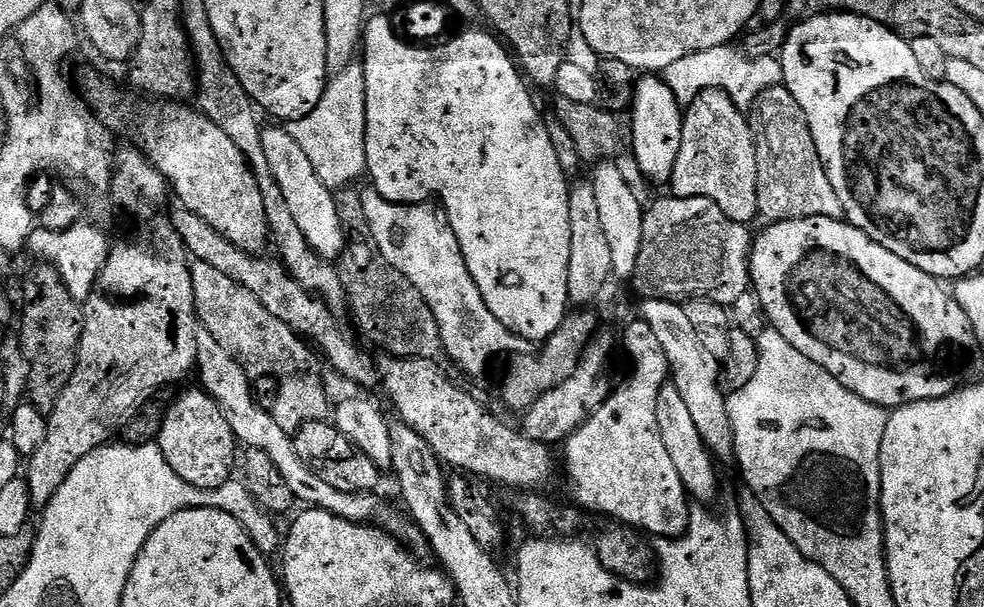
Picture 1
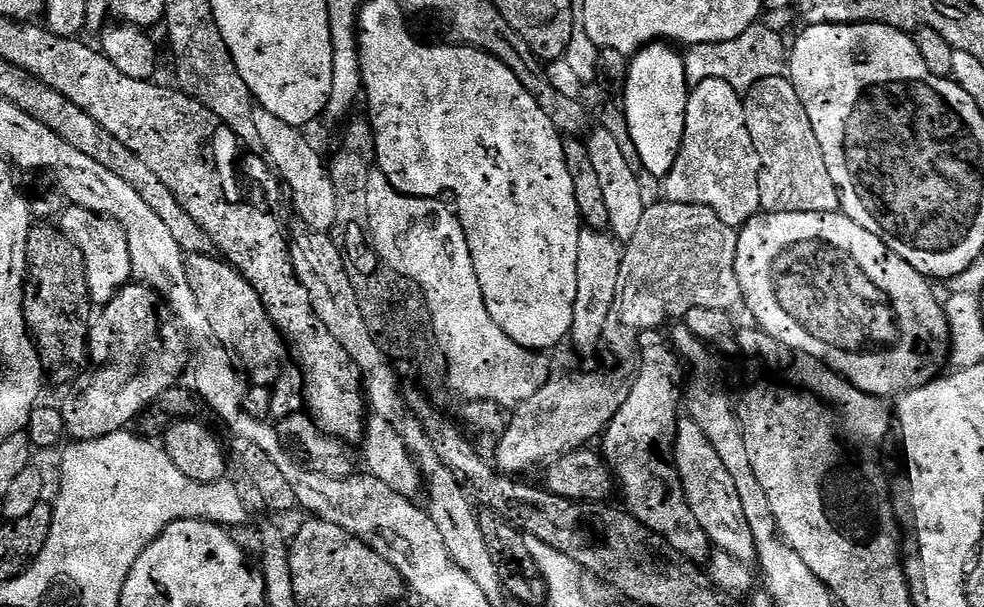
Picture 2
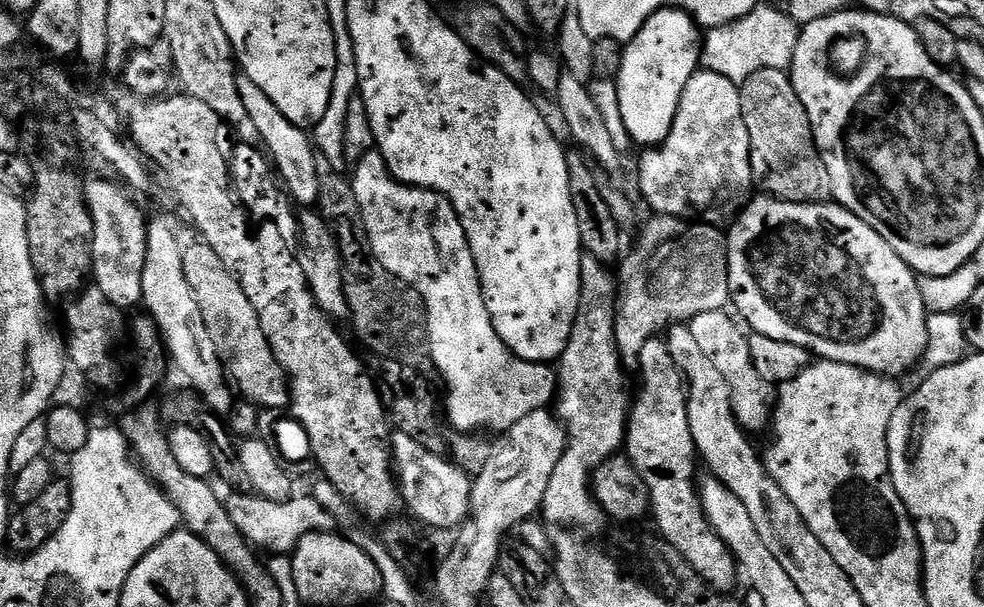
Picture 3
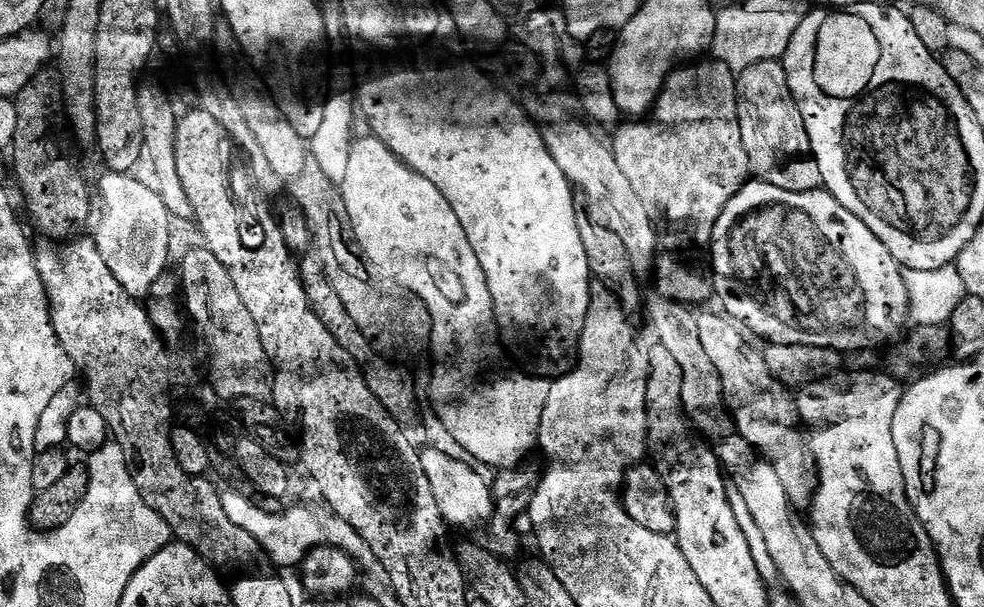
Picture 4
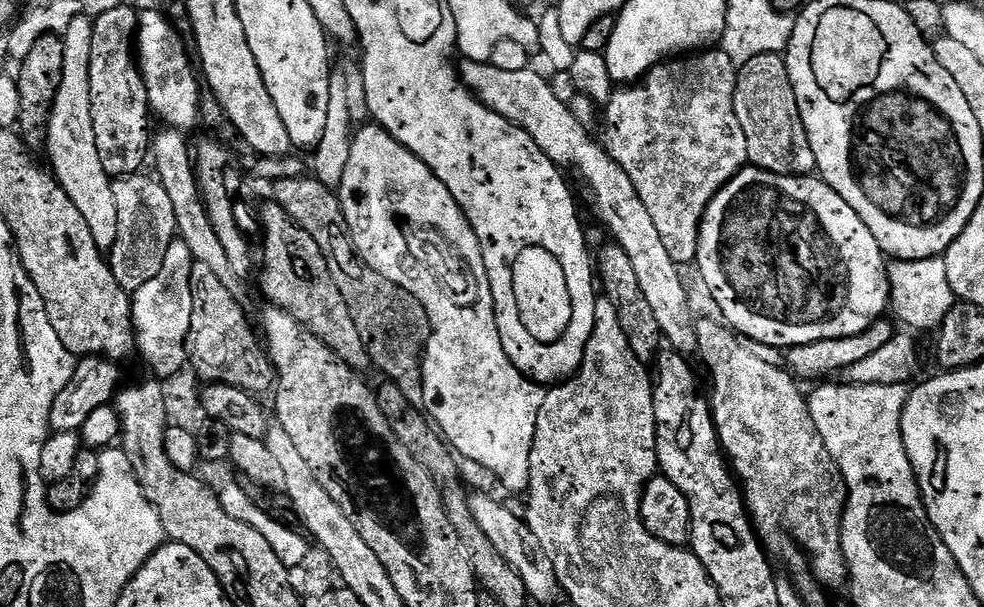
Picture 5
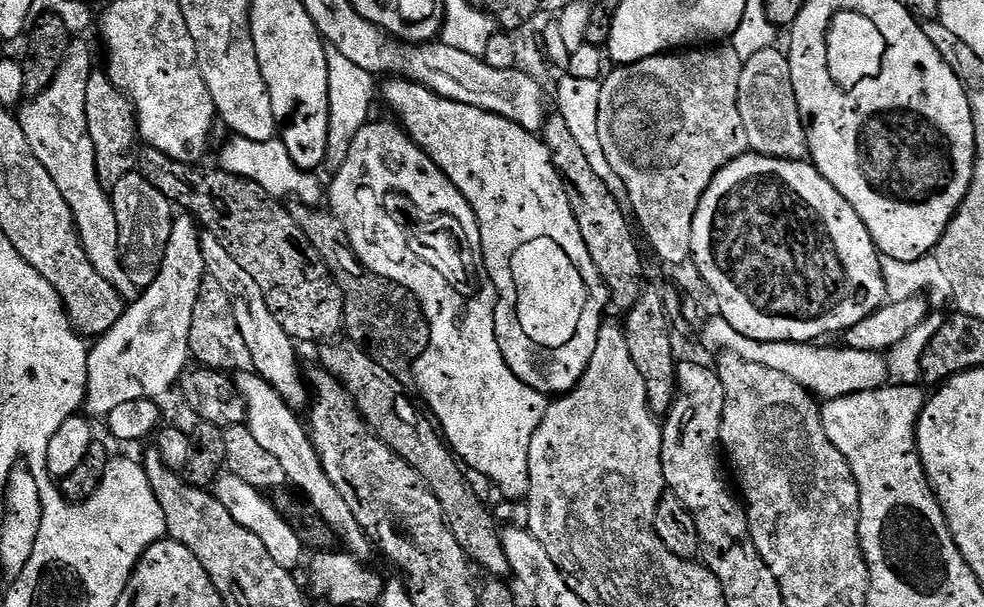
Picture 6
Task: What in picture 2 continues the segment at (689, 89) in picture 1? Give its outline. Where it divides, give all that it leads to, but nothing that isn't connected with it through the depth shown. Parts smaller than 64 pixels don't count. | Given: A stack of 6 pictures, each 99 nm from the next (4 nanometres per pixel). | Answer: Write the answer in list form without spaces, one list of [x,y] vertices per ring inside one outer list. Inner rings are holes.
[[[763,26],[747,28],[738,38],[730,38],[717,44],[693,44],[683,53],[684,74],[689,85],[701,84],[703,80],[721,80],[735,92],[745,93],[762,78],[783,76],[786,72],[786,40],[779,32]]]

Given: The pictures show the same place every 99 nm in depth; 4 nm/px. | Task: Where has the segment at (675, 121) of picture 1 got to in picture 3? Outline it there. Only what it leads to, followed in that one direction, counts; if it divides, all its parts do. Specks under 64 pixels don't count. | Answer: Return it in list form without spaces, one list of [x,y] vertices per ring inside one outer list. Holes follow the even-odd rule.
[[[659,8],[649,20],[638,30],[638,34],[634,39],[627,41],[624,49],[624,57],[620,63],[620,72],[616,75],[615,84],[618,92],[618,105],[621,107],[622,120],[625,122],[626,130],[632,136],[632,143],[636,146],[659,146],[664,143],[664,139],[670,134],[670,126],[674,120],[674,114],[678,108],[678,102],[682,96],[682,90],[686,88],[686,82],[690,82],[690,78],[701,67],[700,49],[702,47],[702,32],[695,20],[681,8]]]

